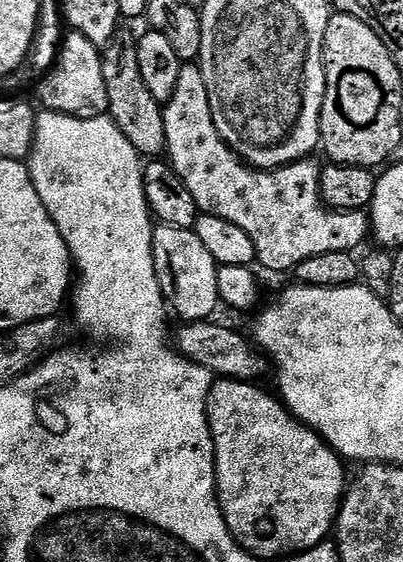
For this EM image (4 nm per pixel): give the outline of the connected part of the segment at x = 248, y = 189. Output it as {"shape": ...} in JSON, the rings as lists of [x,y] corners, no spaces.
{"shape":[[[181,65],[178,84],[174,84],[174,96],[163,103],[164,123],[166,124],[167,161],[172,163],[174,172],[182,176],[186,189],[194,195],[201,214],[218,216],[238,224],[250,240],[254,240],[256,262],[268,270],[295,271],[296,266],[310,256],[322,256],[322,252],[356,252],[364,241],[370,238],[370,218],[363,210],[334,210],[324,204],[320,195],[321,167],[312,160],[291,162],[289,166],[279,166],[276,170],[257,170],[247,165],[222,140],[214,124],[214,112],[210,112],[210,95],[206,93],[206,80],[202,80],[199,65]]]}

